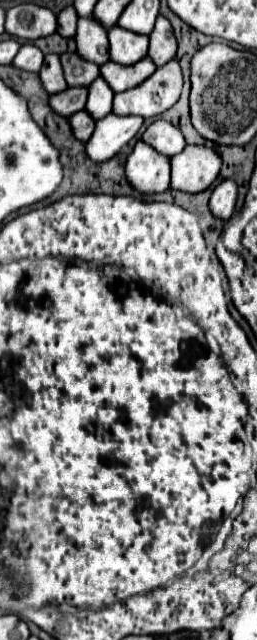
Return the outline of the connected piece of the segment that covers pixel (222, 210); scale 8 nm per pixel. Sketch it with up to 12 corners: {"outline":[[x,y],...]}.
{"outline":[[223,179],[211,195],[209,209],[227,221],[235,211],[237,183]]}

